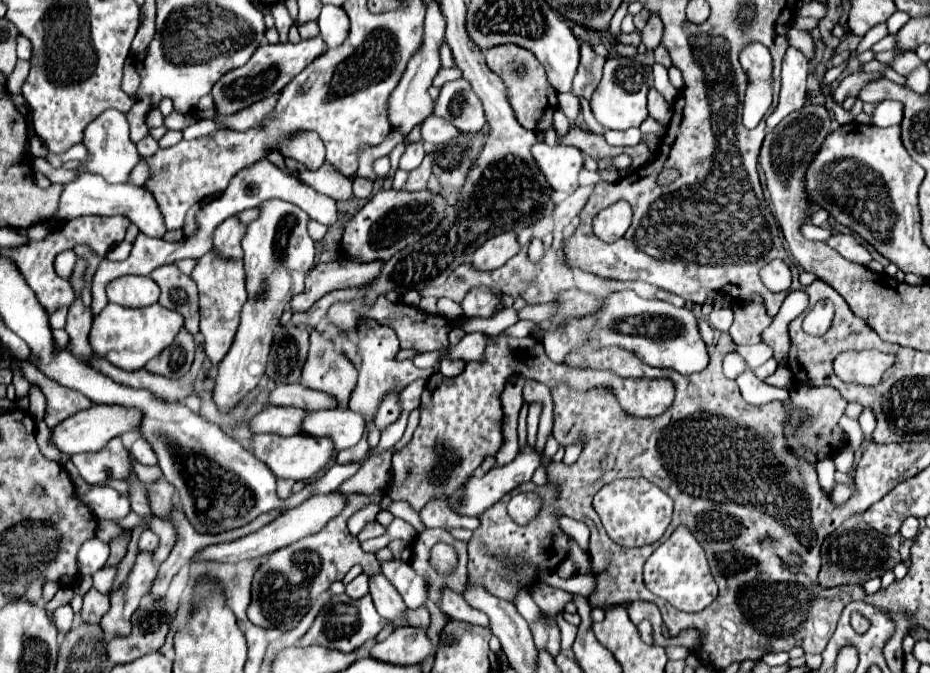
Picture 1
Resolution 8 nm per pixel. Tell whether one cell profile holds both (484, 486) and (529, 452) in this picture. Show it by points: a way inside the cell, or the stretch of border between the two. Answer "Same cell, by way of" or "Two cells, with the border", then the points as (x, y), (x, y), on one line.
Same cell, by way of (484, 485), (500, 475)

